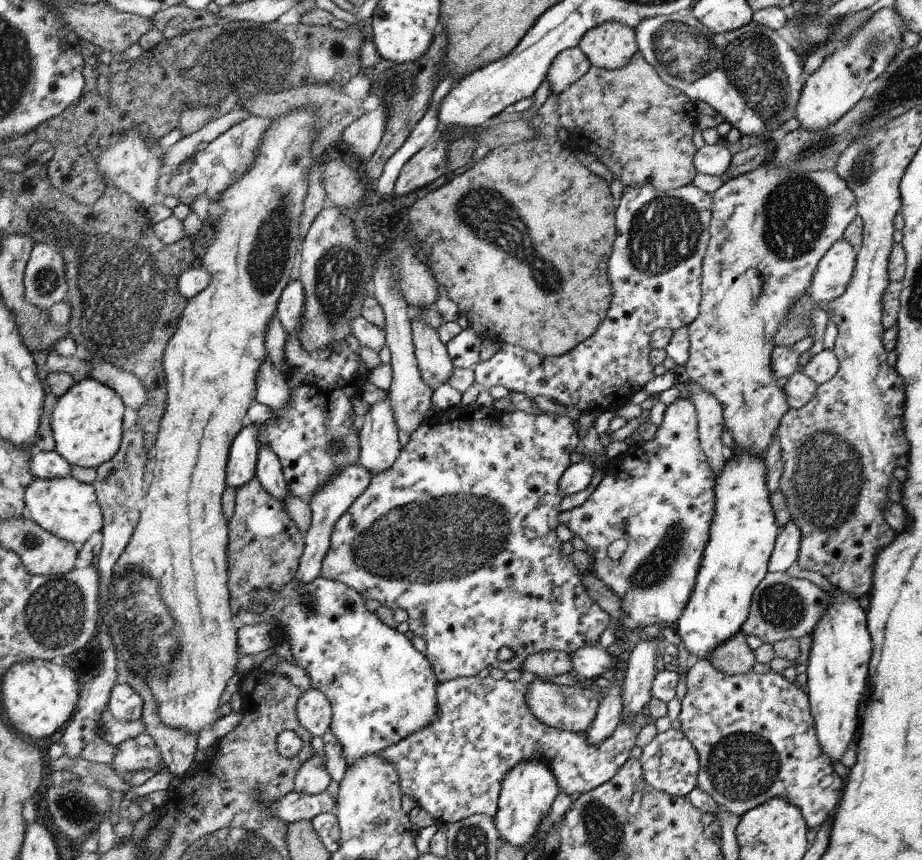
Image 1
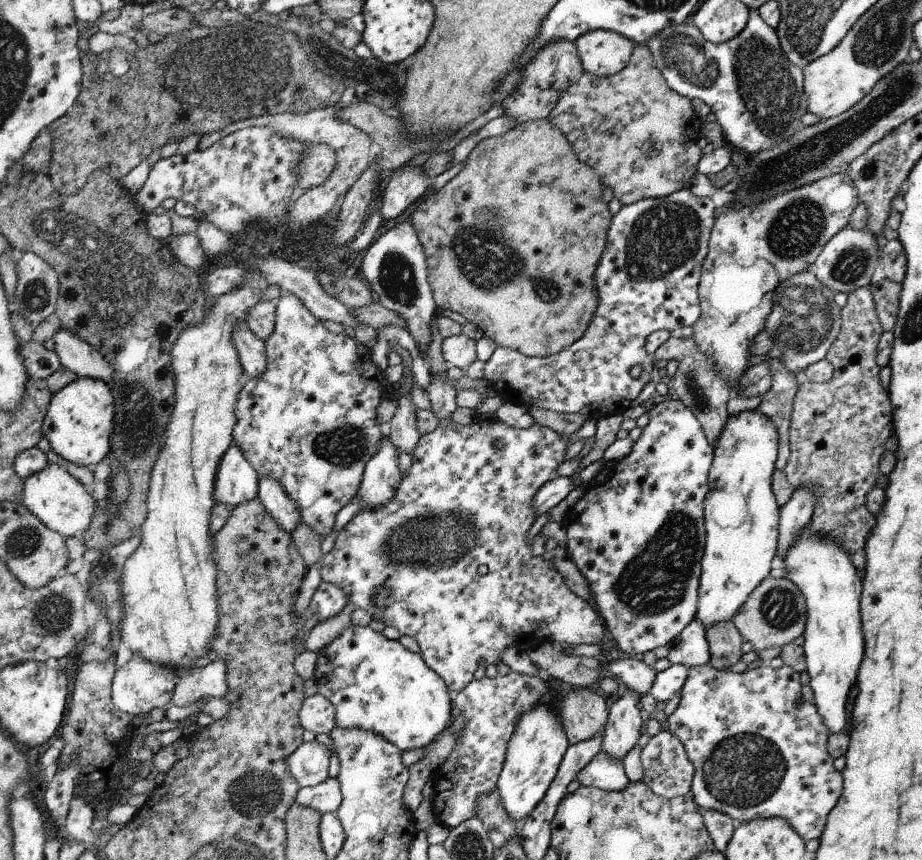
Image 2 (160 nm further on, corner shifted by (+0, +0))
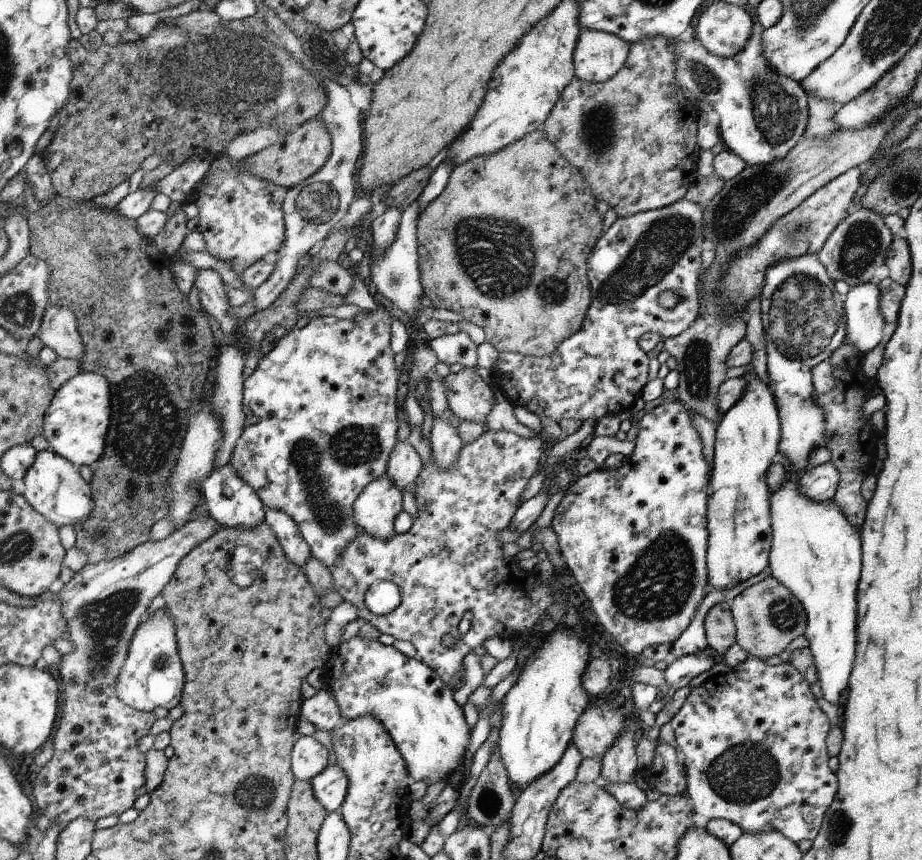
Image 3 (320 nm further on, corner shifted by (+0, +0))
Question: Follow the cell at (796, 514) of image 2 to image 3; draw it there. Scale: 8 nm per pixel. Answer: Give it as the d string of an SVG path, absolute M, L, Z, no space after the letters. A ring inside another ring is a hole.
M832 461L818 465L799 478L799 489L815 501L832 499L839 485L839 472Z

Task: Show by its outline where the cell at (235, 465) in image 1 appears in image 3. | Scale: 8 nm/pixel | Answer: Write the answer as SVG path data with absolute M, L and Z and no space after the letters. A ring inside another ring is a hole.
M230 463L214 469L198 484L198 488L204 493L204 506L210 516L224 529L253 529L265 520L266 508L258 492L239 478Z

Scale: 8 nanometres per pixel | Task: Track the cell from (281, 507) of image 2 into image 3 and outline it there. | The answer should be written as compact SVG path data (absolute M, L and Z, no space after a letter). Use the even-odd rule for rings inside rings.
M265 509L265 521L276 533L288 560L303 568L311 558L311 550L300 534L297 522L294 522L288 513L276 509Z

